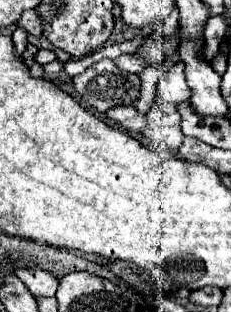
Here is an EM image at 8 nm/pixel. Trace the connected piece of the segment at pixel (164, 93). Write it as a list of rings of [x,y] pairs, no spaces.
[[[177,63],[163,75],[163,79],[157,85],[159,103],[179,103],[179,101],[187,101],[191,97],[189,85],[183,75],[183,67],[185,67],[183,63]]]

